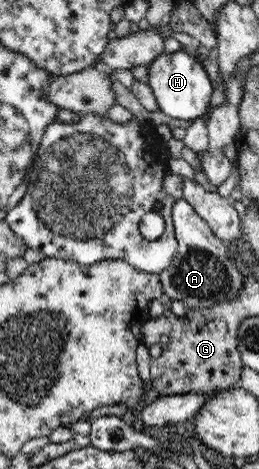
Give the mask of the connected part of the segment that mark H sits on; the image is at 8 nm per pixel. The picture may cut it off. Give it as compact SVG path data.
M178 49L175 52L164 52L158 55L148 66L148 84L156 97L159 110L170 118L180 120L194 120L204 114L210 96L212 96L212 83L201 64L204 53L196 49Z

